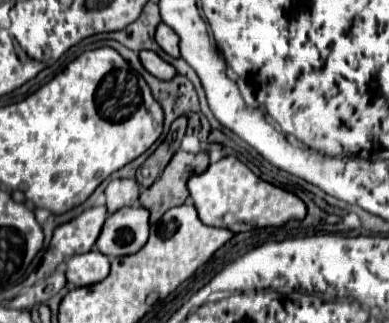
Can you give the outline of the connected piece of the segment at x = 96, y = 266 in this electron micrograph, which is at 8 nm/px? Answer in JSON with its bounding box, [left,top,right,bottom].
[66,249,110,287]

